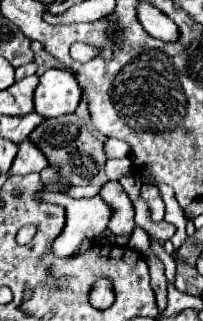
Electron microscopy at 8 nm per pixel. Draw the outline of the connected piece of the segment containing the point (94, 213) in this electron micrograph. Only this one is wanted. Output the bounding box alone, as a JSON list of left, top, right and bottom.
[38,192,114,258]

